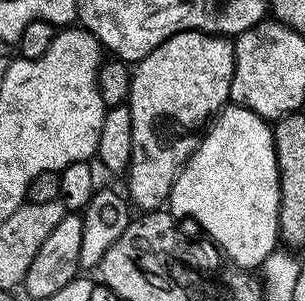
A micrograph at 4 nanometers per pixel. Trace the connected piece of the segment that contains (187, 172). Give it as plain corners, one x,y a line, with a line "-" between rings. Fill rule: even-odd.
227,106
214,117
199,139
198,148
183,166
182,173
170,191
168,208
175,217
187,216
195,220
224,253
225,259
235,268
243,270
261,269
263,262
280,244
278,239
278,211
280,210
280,186
278,185
278,163
274,149
274,134
271,125
252,110

